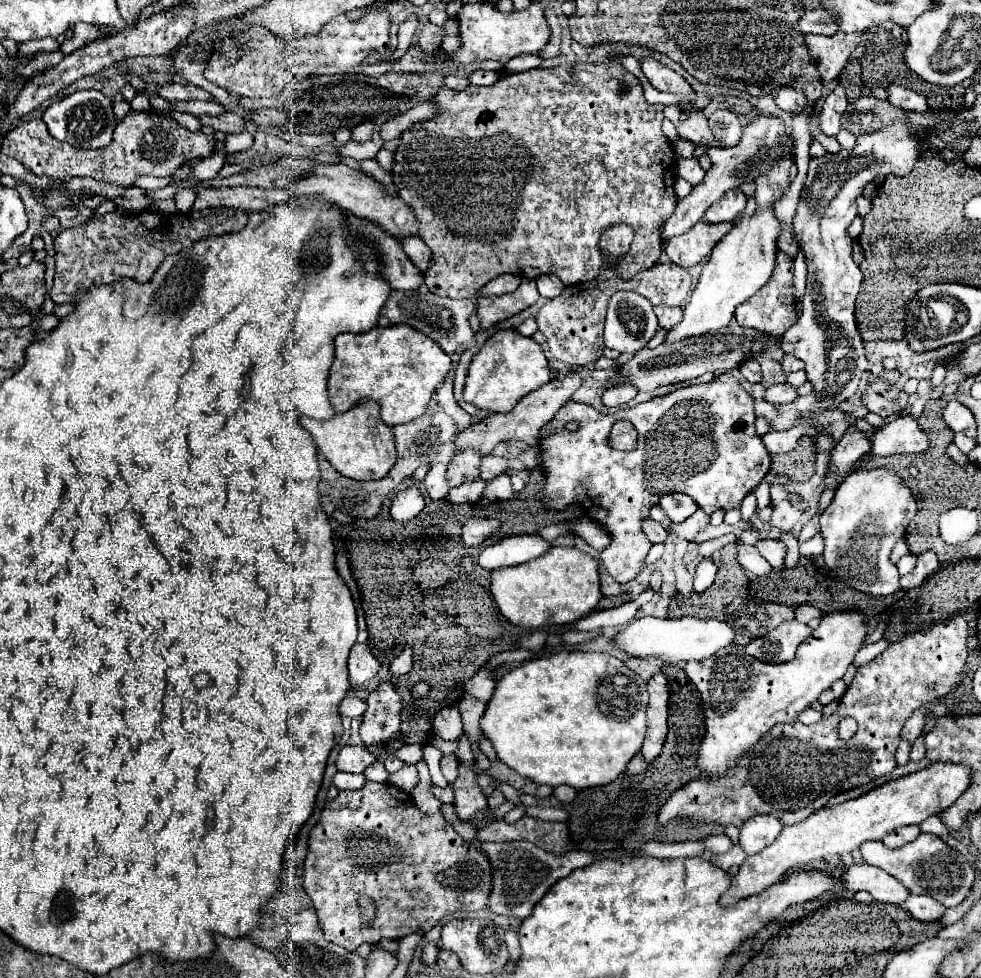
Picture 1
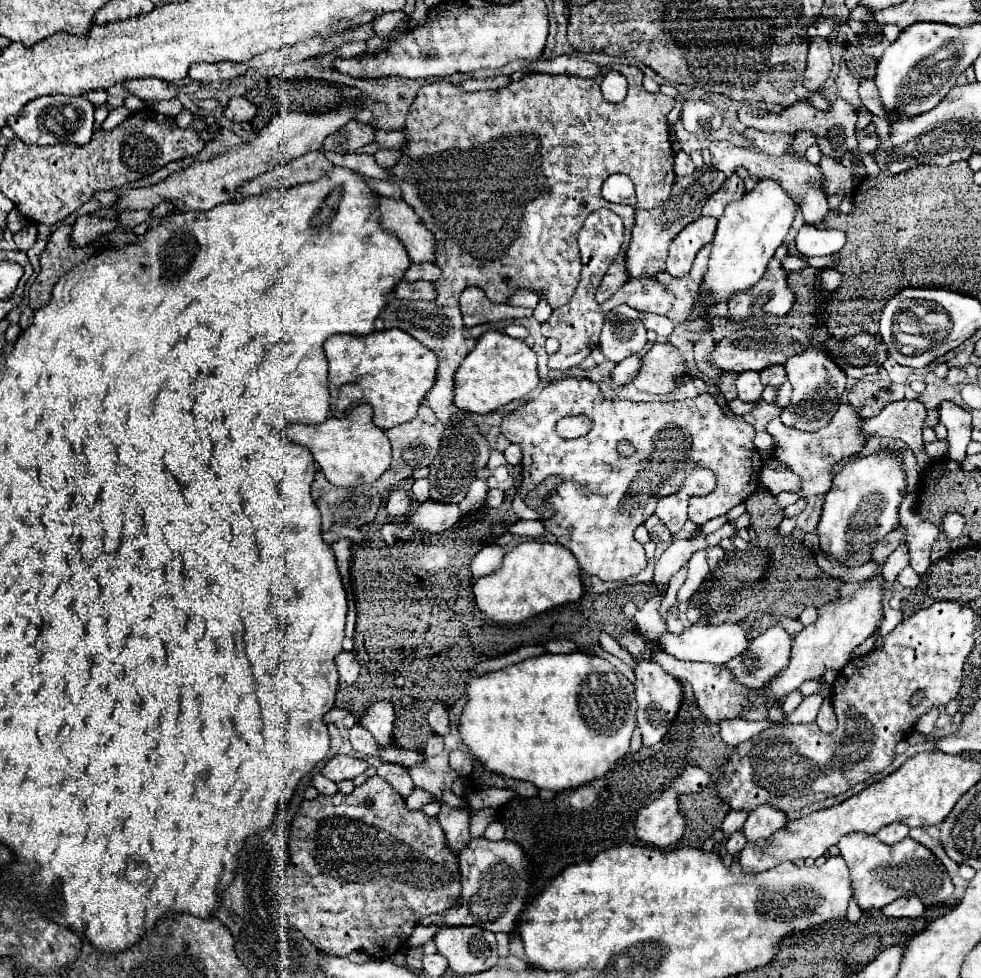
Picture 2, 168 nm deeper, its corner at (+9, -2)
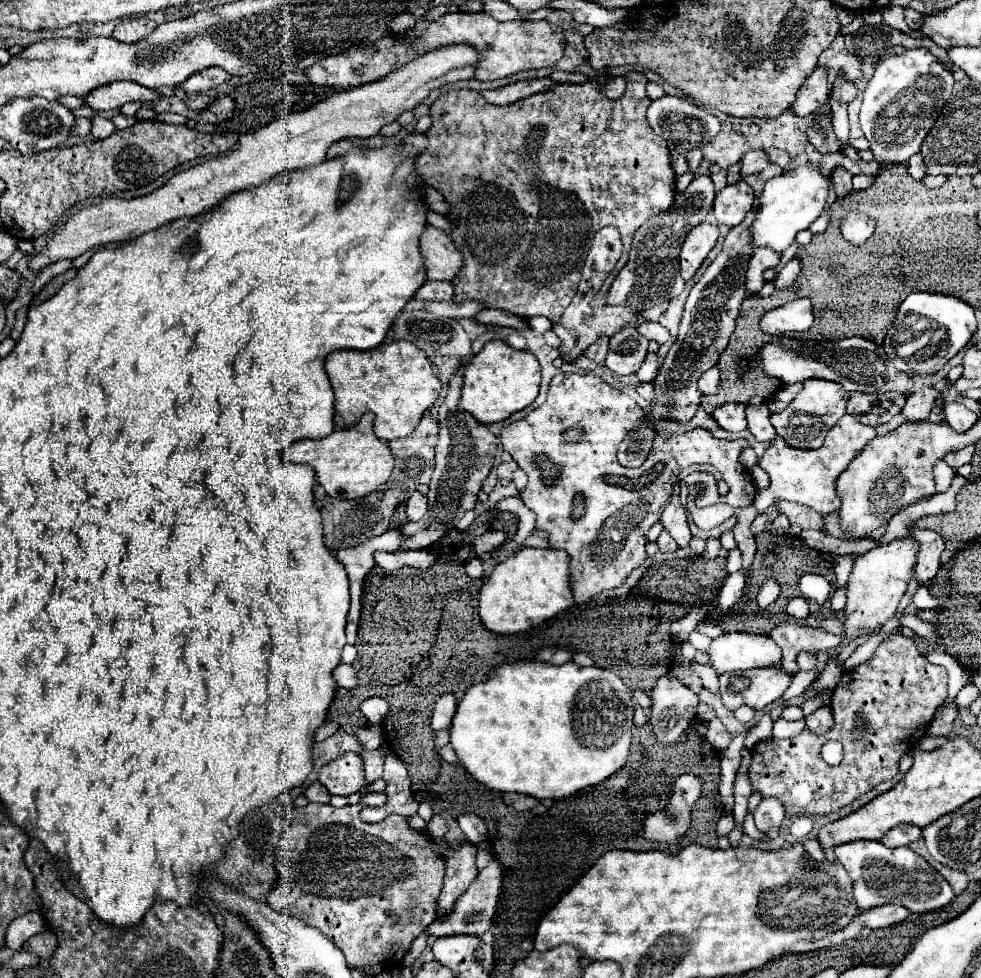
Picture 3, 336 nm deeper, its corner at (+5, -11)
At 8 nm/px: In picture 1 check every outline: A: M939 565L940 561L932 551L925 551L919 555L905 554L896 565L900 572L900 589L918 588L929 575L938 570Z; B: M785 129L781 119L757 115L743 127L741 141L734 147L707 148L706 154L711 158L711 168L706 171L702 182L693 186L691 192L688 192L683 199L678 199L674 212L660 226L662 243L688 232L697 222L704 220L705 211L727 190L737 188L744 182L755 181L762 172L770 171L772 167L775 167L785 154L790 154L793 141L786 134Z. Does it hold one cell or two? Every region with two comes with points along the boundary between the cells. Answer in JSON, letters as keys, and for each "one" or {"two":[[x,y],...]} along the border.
{"A":{"two":[[917,555],[915,565],[911,571],[900,575]]},"B":"one"}

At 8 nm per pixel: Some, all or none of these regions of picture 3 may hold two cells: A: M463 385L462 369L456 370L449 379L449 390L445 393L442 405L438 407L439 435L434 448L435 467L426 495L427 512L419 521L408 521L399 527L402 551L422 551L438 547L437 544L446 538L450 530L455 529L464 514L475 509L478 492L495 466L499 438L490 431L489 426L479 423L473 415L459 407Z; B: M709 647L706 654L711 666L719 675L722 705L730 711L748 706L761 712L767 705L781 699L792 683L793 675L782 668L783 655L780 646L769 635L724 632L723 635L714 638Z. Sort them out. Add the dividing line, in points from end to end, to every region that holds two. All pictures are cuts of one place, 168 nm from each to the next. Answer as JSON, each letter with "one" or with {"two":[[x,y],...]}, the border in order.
{"A":"one","B":{"two":[[781,667],[768,666],[727,671],[718,674]]}}

